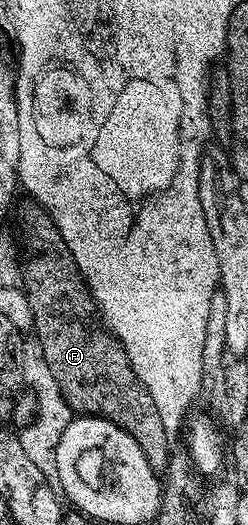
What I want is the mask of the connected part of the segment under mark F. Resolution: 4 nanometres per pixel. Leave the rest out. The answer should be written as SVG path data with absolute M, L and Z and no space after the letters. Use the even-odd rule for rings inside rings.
M29 203L18 213L18 237L22 240L22 249L30 258L22 265L22 281L24 292L30 304L30 320L32 333L38 336L36 348L42 355L42 361L48 367L52 379L56 379L56 387L68 403L71 414L83 417L103 417L116 427L128 431L136 443L140 443L140 451L144 451L144 459L155 471L165 470L169 463L172 444L168 441L166 425L160 420L160 411L156 411L156 403L152 395L140 383L136 371L130 366L124 347L113 333L96 323L96 306L90 296L90 289L82 272L76 267L76 259L64 243L56 223L50 218L50 212L37 203Z

